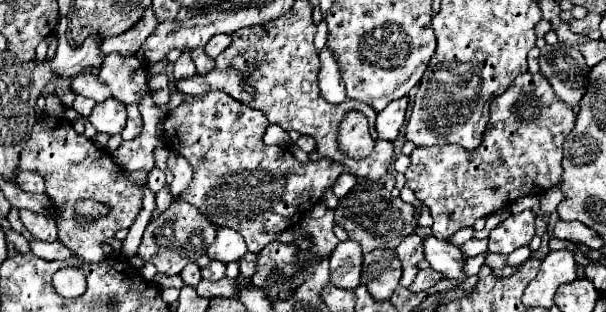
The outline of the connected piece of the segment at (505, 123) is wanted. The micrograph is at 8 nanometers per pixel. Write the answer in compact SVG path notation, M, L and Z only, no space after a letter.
M525 72L517 76L511 86L497 98L493 98L491 104L491 120L489 128L485 130L483 142L477 150L465 152L457 144L447 146L433 146L433 148L415 148L411 154L411 164L405 172L407 188L411 188L425 206L429 206L433 216L433 236L439 240L451 238L459 228L473 228L477 218L487 218L495 210L501 210L515 202L521 196L537 196L553 188L563 174L561 160L563 160L563 142L567 134L575 126L575 114L569 106L561 104L557 96L553 96L553 88L541 72L531 74Z

